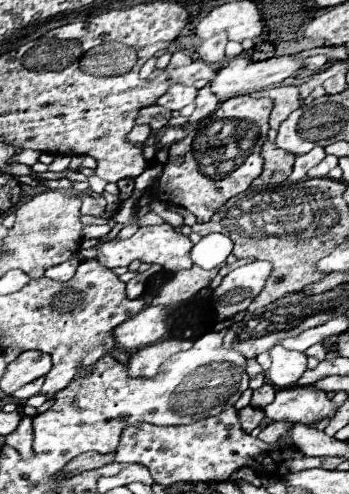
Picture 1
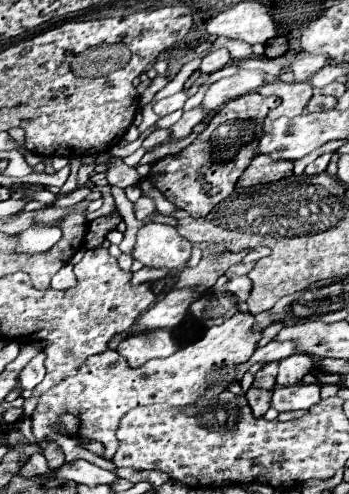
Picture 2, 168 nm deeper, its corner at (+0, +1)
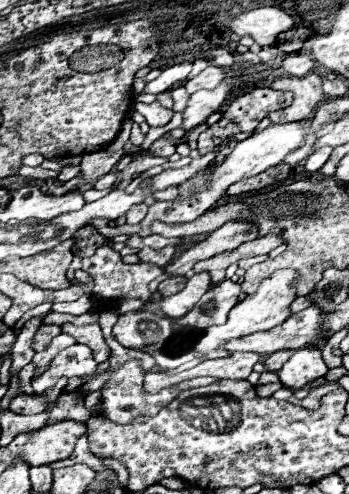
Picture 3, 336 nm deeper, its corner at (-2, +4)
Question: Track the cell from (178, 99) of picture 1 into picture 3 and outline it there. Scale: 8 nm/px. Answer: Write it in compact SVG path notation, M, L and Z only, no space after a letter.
M136 102L134 110L140 112L150 126L166 126L170 122L170 118L174 116L174 110L172 108L164 108L160 102L152 102L152 104Z

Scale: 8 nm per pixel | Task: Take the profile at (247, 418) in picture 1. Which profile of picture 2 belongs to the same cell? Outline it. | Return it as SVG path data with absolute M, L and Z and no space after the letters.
M250 387L248 393L246 393L246 399L252 407L252 413L256 417L262 417L268 407L270 407L270 399L272 399L272 391L266 391L266 389L256 389L256 387Z

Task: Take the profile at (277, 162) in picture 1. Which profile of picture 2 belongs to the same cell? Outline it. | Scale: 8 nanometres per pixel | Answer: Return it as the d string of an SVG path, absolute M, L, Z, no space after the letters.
M258 155L252 159L248 169L240 175L236 187L254 187L260 183L272 183L272 181L278 181L290 175L292 175L290 161L274 161L264 155Z

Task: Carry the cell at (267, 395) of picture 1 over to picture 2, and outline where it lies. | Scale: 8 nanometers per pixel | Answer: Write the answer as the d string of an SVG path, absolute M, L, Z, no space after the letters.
M278 361L266 363L266 365L254 375L254 383L252 383L252 387L274 389L274 385L276 385L276 371L278 371Z

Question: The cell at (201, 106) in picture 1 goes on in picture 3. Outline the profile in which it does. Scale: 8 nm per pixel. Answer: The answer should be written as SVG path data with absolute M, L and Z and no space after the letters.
M160 136L150 148L148 148L154 156L164 156L170 158L176 152L176 140L170 136Z

